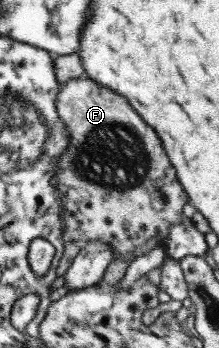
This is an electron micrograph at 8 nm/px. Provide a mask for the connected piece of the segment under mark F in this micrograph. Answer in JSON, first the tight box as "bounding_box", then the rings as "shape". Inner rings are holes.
{"bounding_box":[50,77,188,262],"shape":[[[87,77],[71,79],[61,84],[58,92],[56,92],[56,102],[54,102],[54,105],[58,117],[60,117],[62,123],[65,124],[66,135],[68,135],[68,144],[66,144],[64,152],[58,156],[58,160],[56,160],[56,170],[54,170],[52,178],[50,178],[50,183],[54,185],[54,189],[56,189],[56,193],[58,193],[58,199],[60,203],[62,203],[61,213],[59,213],[64,225],[62,235],[66,235],[68,241],[72,241],[76,246],[81,246],[86,243],[86,241],[102,241],[102,243],[110,245],[113,253],[112,259],[128,257],[128,261],[130,262],[134,261],[134,258],[138,257],[138,255],[148,253],[148,251],[154,249],[154,247],[161,247],[162,239],[165,239],[166,235],[168,235],[170,225],[176,225],[176,223],[186,221],[182,214],[182,206],[188,203],[188,198],[186,192],[184,192],[182,186],[176,179],[174,168],[168,161],[168,158],[166,158],[163,145],[158,135],[156,135],[156,132],[132,109],[132,106],[126,101],[125,97],[114,93],[114,91],[110,91],[108,88],[101,87]]]}

